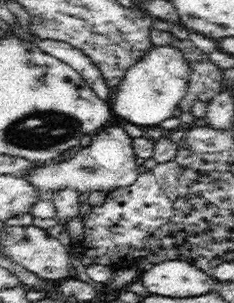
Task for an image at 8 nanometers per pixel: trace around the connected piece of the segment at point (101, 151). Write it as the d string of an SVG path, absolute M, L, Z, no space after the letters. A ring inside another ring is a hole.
M105 125L92 136L88 146L83 146L74 157L59 160L58 163L43 166L35 165L25 177L43 197L59 189L77 189L81 193L111 192L121 187L131 186L138 178L139 165L135 162L136 153L132 146L133 138L120 125Z

